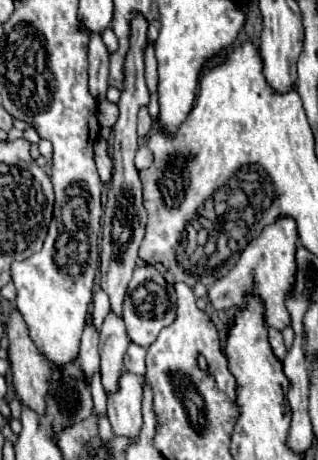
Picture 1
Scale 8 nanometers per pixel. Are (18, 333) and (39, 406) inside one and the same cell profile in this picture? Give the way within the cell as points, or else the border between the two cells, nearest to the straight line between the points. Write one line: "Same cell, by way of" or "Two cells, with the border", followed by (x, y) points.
Same cell, by way of (30, 395)

